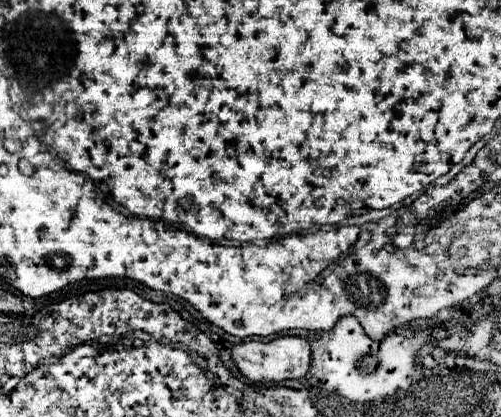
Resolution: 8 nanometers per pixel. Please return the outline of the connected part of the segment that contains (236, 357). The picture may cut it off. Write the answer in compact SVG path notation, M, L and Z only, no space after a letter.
M285 335L277 337L273 341L245 341L235 345L231 351L231 361L235 367L255 383L281 383L285 379L299 379L307 373L309 361L311 361L311 349L309 343L301 337Z

